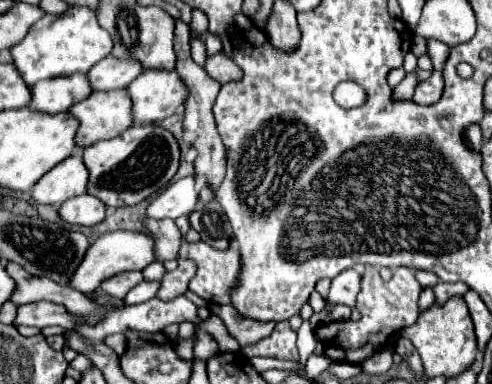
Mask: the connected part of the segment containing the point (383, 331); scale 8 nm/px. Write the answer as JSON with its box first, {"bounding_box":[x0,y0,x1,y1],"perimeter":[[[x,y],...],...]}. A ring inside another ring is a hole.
{"bounding_box":[314,266,422,364],"perimeter":[[[368,266],[364,276],[362,276],[361,290],[357,296],[357,307],[361,314],[358,322],[352,320],[338,320],[338,322],[328,322],[320,324],[314,330],[316,336],[316,350],[314,354],[326,356],[332,362],[352,362],[352,364],[364,364],[374,352],[382,350],[388,344],[388,338],[392,332],[400,332],[402,328],[410,326],[416,322],[420,308],[418,308],[418,298],[420,298],[422,286],[416,282],[414,272],[408,268],[398,268],[394,270],[394,276],[384,282],[378,274],[378,268]]]}

